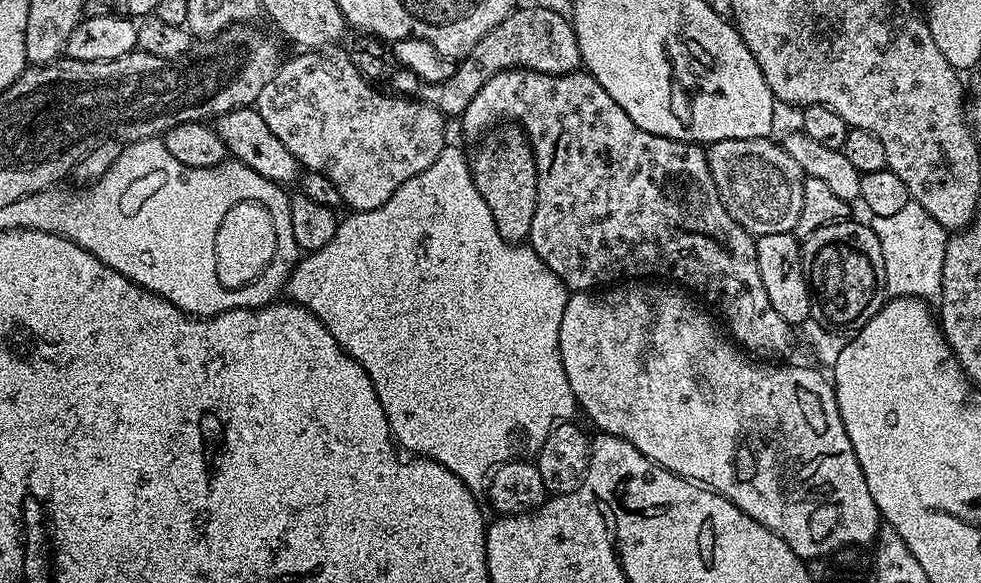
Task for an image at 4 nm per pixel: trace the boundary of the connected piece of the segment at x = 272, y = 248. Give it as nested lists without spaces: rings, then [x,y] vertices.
[[[242,206],[244,224],[232,224],[226,222],[218,226],[216,232],[212,232],[212,272],[216,272],[216,284],[220,284],[220,292],[247,292],[244,284],[252,280],[252,274],[256,278],[262,278],[262,274],[268,274],[274,258],[278,257],[280,244],[278,240],[272,242],[274,230],[272,226],[281,226],[277,214],[266,214],[266,210],[258,206]]]

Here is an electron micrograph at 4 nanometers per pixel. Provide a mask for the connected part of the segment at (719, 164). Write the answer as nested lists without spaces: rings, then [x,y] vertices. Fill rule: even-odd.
[[[772,138],[763,140],[719,140],[707,145],[708,165],[713,175],[714,186],[718,190],[722,206],[745,231],[753,237],[766,234],[795,233],[798,214],[802,214],[802,186],[804,171],[786,154],[786,150]]]

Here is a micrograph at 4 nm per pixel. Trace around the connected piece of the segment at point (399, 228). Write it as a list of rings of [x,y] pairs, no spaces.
[[[445,146],[422,170],[422,174],[414,174],[410,182],[402,182],[398,190],[382,206],[365,212],[353,211],[336,225],[334,238],[322,246],[322,250],[301,255],[296,267],[288,275],[286,296],[289,301],[309,308],[334,334],[338,346],[346,354],[350,354],[370,374],[370,382],[374,382],[374,390],[378,394],[378,402],[388,419],[388,431],[395,443],[405,453],[415,454],[446,466],[466,487],[480,490],[494,469],[505,461],[513,459],[516,443],[520,436],[525,436],[534,446],[540,446],[560,421],[571,421],[578,412],[574,394],[570,390],[570,382],[566,378],[566,370],[562,366],[562,354],[558,346],[558,330],[562,326],[562,314],[566,310],[570,290],[551,272],[538,258],[538,254],[527,243],[511,244],[498,234],[498,226],[494,226],[494,214],[490,214],[490,206],[486,206],[486,198],[478,194],[478,186],[474,186],[472,169],[466,159],[466,152],[460,148]]]

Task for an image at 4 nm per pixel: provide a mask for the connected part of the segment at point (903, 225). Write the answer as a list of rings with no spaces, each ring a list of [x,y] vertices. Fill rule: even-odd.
[[[910,200],[897,214],[875,217],[870,224],[882,247],[886,269],[885,293],[892,298],[910,296],[916,299],[937,299],[941,292],[942,265],[948,232],[926,213],[924,207]]]

